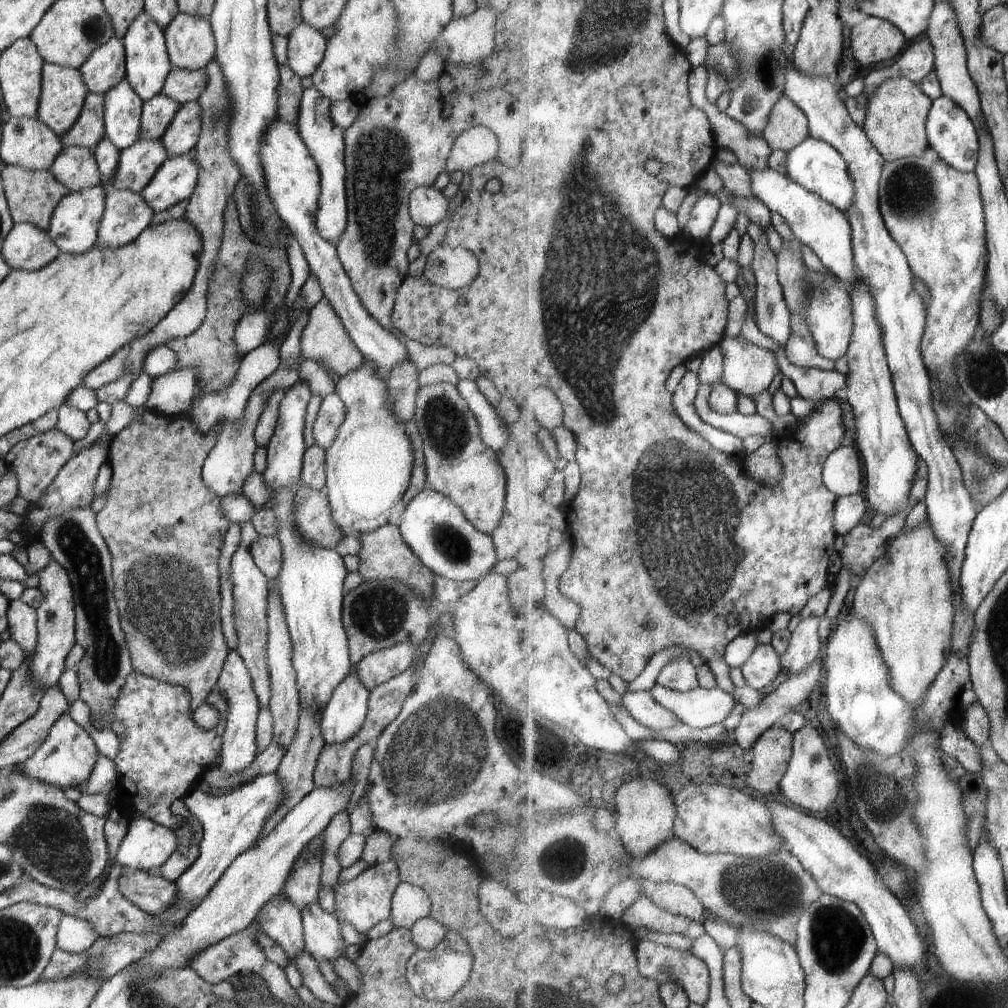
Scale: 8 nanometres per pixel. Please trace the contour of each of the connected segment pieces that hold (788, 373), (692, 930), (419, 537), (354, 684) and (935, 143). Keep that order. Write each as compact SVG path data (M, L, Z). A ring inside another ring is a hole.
M774 344L772 347L775 347L774 352L778 354L778 362L780 362L784 376L793 381L798 396L806 398L808 402L818 407L826 400L848 394L850 382L848 382L846 372L805 369L794 366L782 345Z
M648 897L641 898L628 908L623 916L623 922L635 932L638 932L640 928L648 928L656 932L682 934L694 941L706 934L706 926L702 922L664 910Z
M428 486L420 490L404 508L398 530L406 546L434 575L456 582L479 580L500 567L491 535L477 530L450 498Z
M355 665L350 674L334 690L326 710L322 714L320 732L324 746L344 744L364 724L368 708L369 692L360 682Z
M944 95L934 101L928 130L933 150L938 151L950 166L962 172L975 172L981 157L981 136L968 111L964 110L954 98Z

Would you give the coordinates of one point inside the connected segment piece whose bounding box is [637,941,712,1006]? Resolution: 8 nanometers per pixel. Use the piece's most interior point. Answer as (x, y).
(657, 961)

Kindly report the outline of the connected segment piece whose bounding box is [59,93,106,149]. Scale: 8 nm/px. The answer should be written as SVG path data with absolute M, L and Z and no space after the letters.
M88 93L74 126L59 136L62 148L77 146L94 149L94 146L106 136L103 118L104 94Z

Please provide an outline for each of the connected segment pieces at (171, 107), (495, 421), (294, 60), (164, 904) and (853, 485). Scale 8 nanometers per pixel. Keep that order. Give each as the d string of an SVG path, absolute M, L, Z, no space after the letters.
M158 94L150 100L143 101L138 142L160 140L180 107L176 100L172 100L170 96L164 96L164 94Z
M470 379L459 380L456 388L478 422L482 442L496 453L504 450L510 444L504 422L490 402L484 398L476 383Z
M303 22L296 26L287 39L288 66L299 77L312 76L324 60L326 38L324 34Z
M130 868L120 870L116 873L118 888L130 902L133 902L138 908L141 908L148 914L162 914L170 908L170 904L176 898L176 884L172 881L164 880L157 872L146 874L145 872L134 872Z
M842 445L825 462L825 483L838 498L860 494L864 488L864 470L858 451L852 445Z

